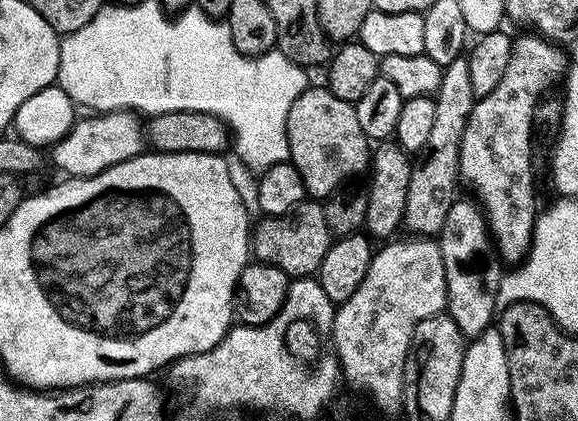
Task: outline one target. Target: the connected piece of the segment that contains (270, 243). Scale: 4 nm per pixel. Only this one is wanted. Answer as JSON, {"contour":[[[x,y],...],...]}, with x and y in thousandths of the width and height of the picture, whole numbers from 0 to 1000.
{"contour":[[[552,475],[528,477],[500,515],[467,515],[452,527],[439,544],[439,610],[445,622],[481,634],[507,663],[545,660],[552,651],[557,615],[564,615],[578,570],[571,537],[564,532],[564,501]]]}

